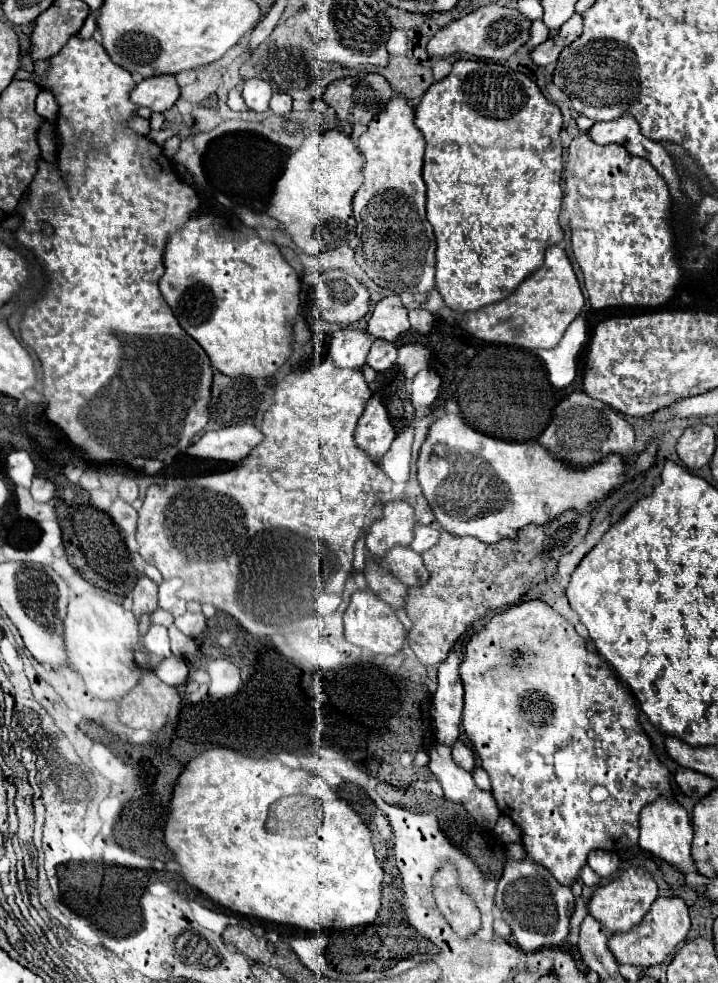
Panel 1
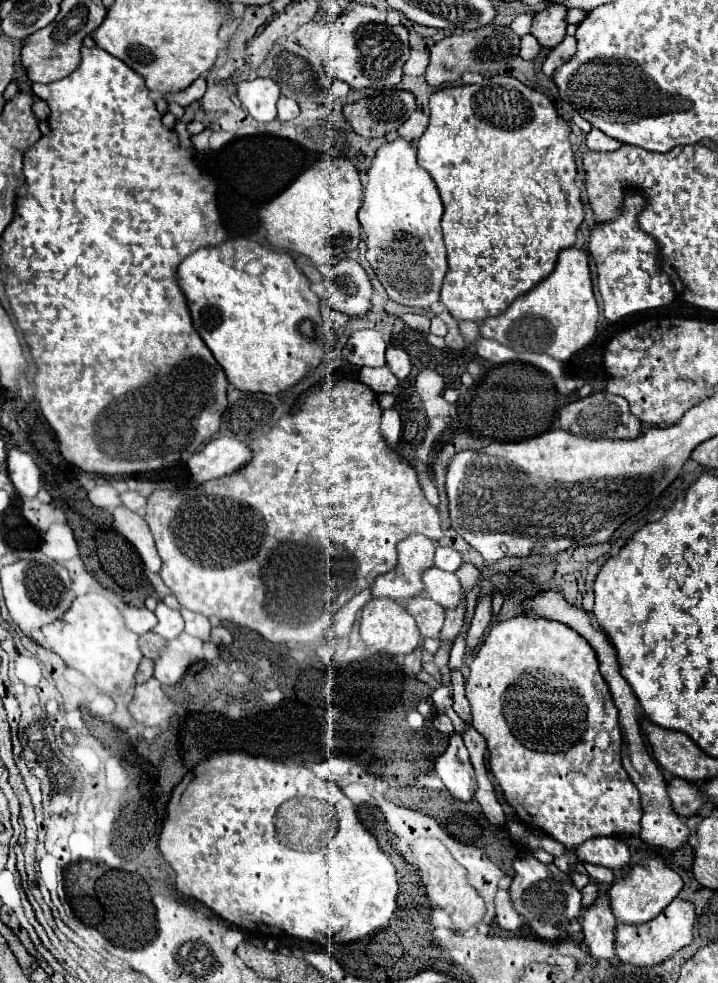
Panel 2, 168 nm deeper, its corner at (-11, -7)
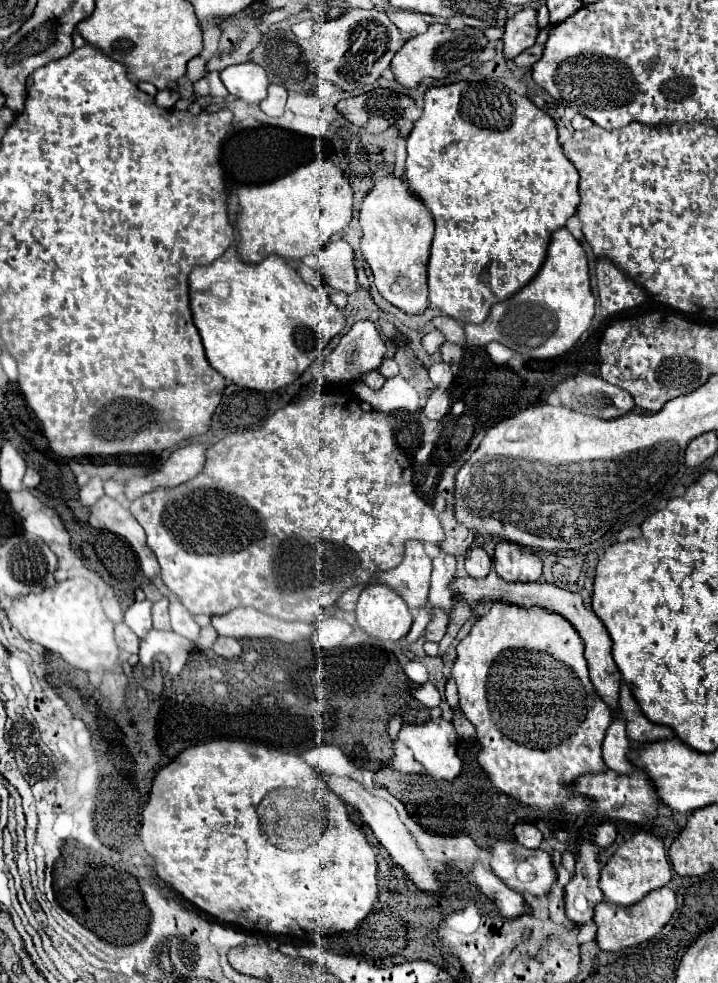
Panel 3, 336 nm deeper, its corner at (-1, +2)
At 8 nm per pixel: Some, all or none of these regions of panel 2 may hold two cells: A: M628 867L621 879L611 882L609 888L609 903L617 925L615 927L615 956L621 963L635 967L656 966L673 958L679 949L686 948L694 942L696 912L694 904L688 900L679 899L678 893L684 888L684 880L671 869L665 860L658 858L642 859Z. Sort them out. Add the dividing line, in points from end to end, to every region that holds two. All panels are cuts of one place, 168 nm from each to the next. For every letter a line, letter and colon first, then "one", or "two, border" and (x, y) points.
A: two, border (676, 895), (657, 915), (646, 923), (618, 923)

